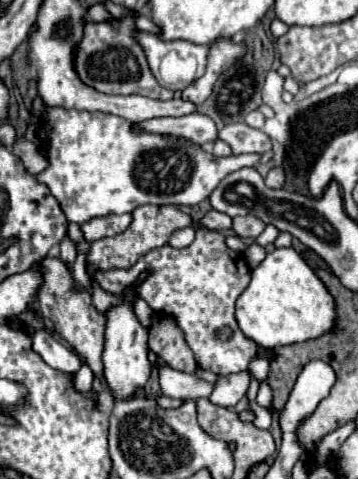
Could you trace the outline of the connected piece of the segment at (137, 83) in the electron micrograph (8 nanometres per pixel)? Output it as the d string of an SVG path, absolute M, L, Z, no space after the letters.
M131 18L101 24L87 22L83 40L75 52L75 68L79 78L87 86L105 94L139 94L153 100L171 100L173 90L167 90L157 84L141 46L133 38L133 32L135 24Z

